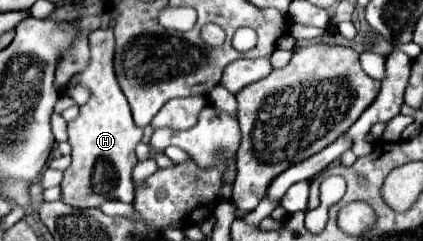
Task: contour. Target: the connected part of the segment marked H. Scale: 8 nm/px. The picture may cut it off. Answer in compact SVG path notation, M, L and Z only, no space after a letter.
M110 29L90 33L92 61L80 75L80 83L88 85L92 97L80 107L78 119L68 123L68 141L72 145L72 165L64 171L62 201L84 209L98 207L104 201L134 201L132 169L138 163L136 145L142 139L142 129L134 125L130 105L116 83L114 73L114 35Z

